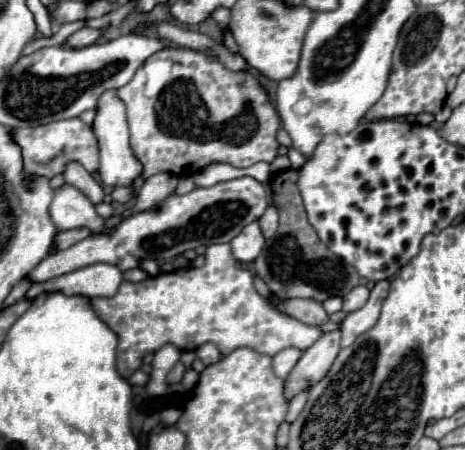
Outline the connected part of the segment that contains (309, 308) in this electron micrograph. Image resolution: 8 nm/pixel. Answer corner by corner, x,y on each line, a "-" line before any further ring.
272,292
268,302
278,312
282,312
282,314
298,320
298,322
304,322
308,326
322,326
328,322
328,312
324,310
322,304
318,304
318,300
302,300
302,298
282,300

